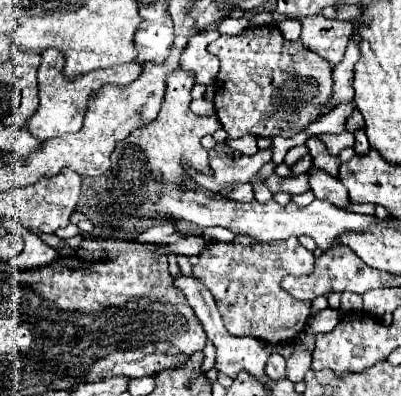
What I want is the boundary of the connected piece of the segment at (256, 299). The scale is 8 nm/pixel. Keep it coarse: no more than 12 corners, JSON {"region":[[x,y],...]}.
{"region":[[297,238],[207,242],[193,274],[233,336],[295,342],[311,316],[281,288],[311,272]]}

